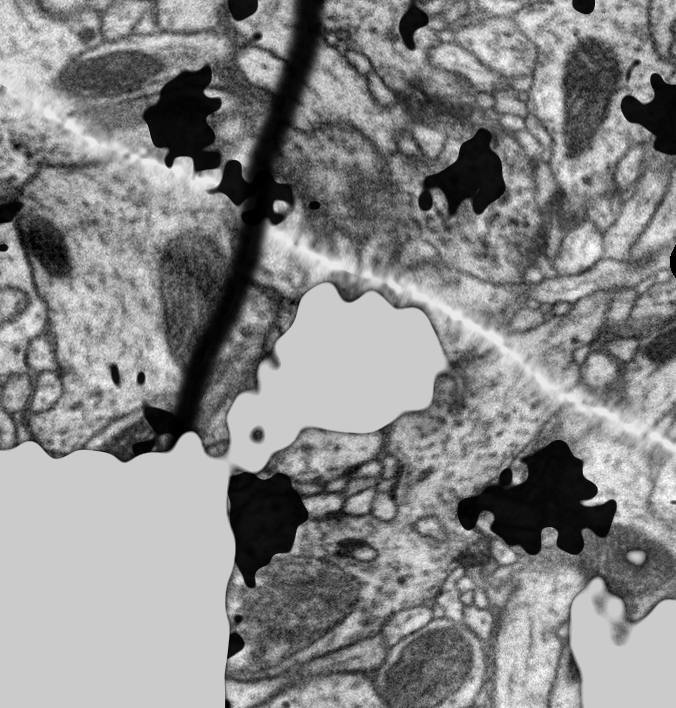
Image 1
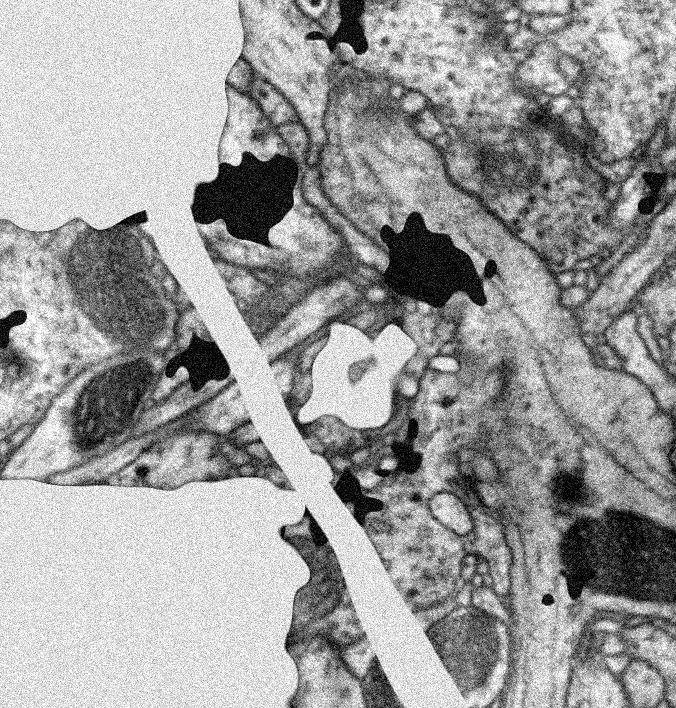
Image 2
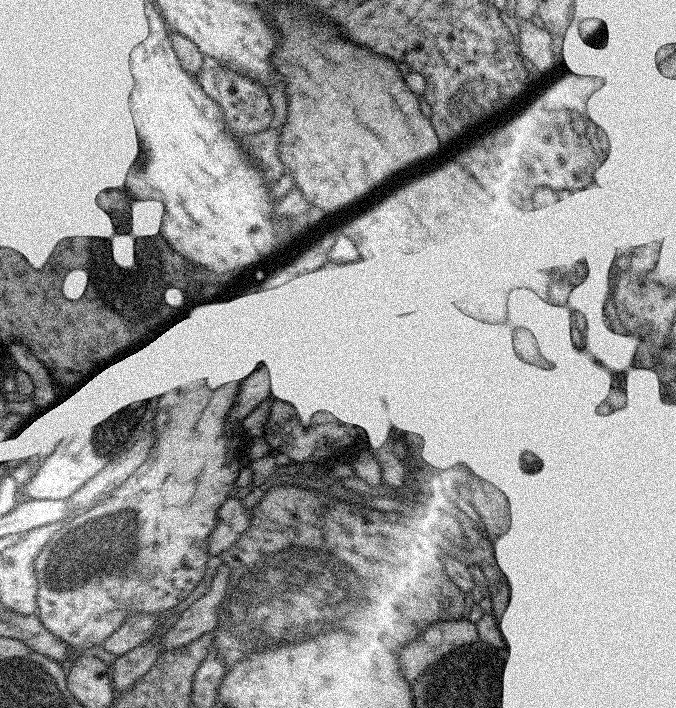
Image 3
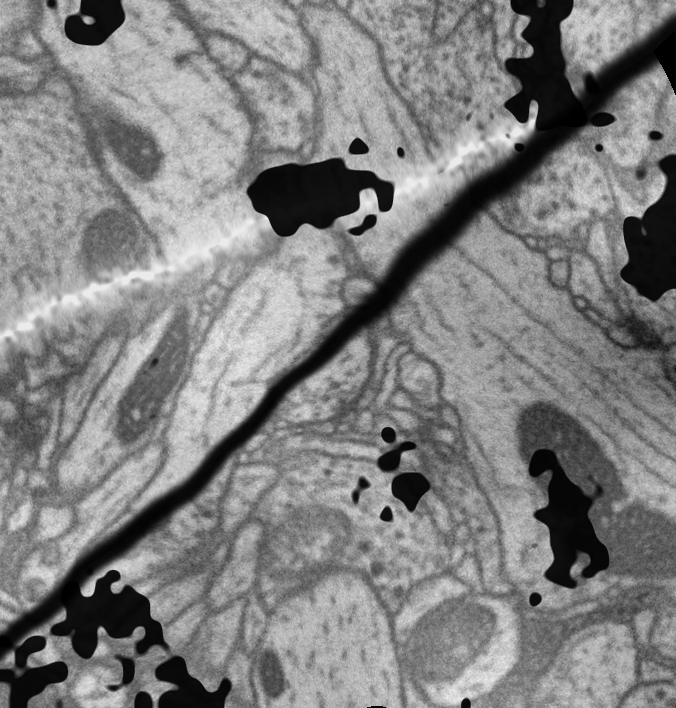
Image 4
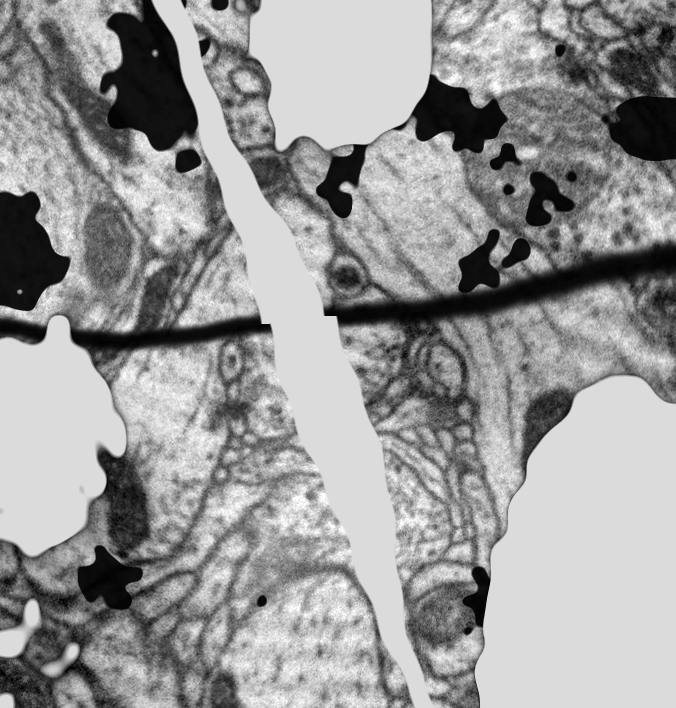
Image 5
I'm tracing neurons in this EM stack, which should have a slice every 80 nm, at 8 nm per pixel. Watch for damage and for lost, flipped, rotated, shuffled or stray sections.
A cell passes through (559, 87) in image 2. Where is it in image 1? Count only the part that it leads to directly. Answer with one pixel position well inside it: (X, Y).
(449, 57)

